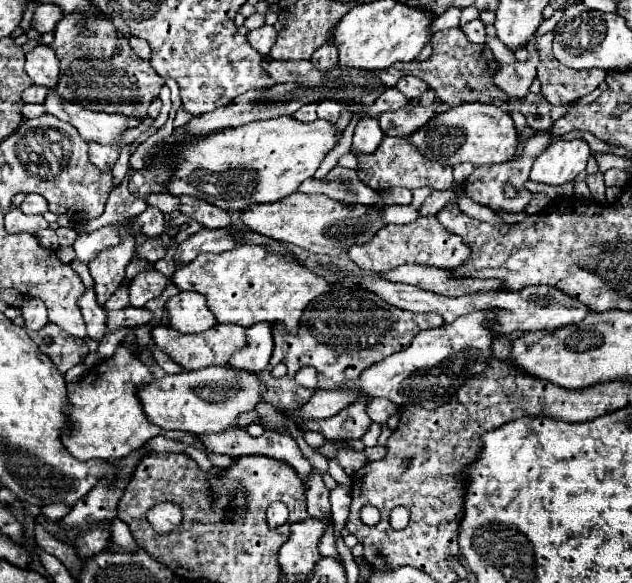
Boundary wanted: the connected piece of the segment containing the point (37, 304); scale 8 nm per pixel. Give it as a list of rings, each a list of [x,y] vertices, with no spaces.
[[[28,297],[22,305],[22,317],[26,321],[26,329],[40,329],[48,323],[46,305],[38,297]]]

